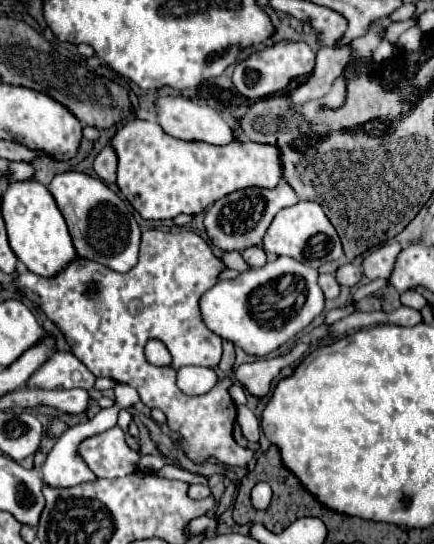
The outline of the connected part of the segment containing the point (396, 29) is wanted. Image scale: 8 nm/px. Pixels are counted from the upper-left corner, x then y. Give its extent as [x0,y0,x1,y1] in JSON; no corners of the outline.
[385,18,416,43]

